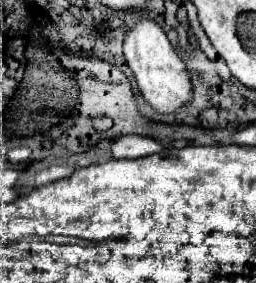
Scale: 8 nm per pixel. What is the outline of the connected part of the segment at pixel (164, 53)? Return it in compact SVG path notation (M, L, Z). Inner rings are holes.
M149 18L139 20L125 36L123 54L125 54L127 66L135 74L141 96L153 110L157 110L161 114L173 114L177 108L181 108L193 100L193 86L191 86L189 70L183 64L183 60L177 56L167 34L163 32L163 28L157 22L149 20Z

